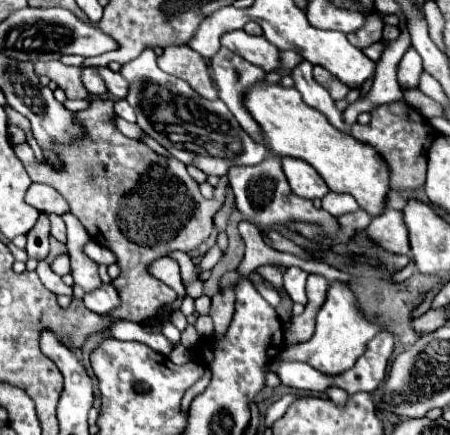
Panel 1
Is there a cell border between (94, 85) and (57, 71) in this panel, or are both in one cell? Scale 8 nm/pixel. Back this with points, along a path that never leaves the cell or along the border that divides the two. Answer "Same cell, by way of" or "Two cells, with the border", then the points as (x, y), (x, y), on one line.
Two cells, with the border (82, 67), (82, 70), (80, 71), (80, 77), (83, 81), (83, 86), (87, 88), (91, 97)

